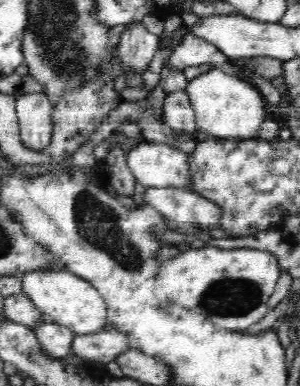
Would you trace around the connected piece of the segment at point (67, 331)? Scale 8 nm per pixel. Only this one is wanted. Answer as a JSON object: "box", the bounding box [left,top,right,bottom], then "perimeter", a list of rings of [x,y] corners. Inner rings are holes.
{"box":[35,322,75,359],"perimeter":[[[42,322],[35,332],[43,349],[52,358],[60,359],[69,355],[70,345],[75,336],[72,328],[64,327],[56,322]]]}

